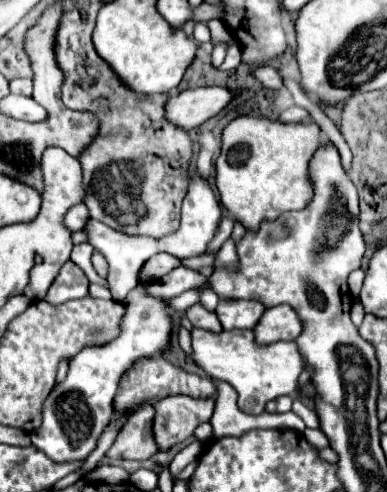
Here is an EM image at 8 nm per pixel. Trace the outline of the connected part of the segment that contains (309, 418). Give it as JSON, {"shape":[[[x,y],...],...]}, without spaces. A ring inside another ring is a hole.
{"shape":[[[295,399],[292,405],[292,411],[303,419],[306,427],[319,428],[319,419],[316,412],[306,407],[300,400]]]}

